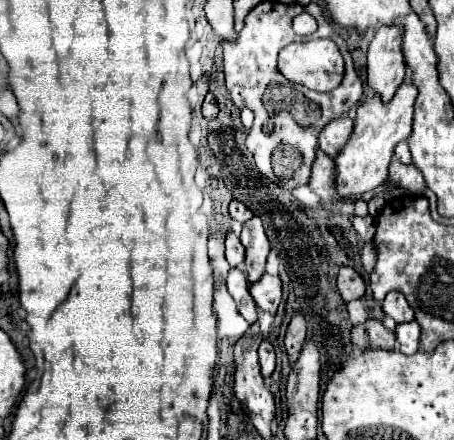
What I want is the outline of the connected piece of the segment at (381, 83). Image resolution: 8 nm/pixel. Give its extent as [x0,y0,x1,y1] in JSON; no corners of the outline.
[368,27,406,101]

